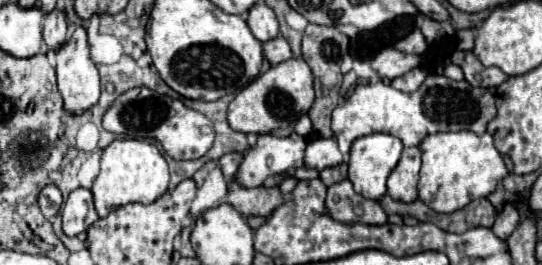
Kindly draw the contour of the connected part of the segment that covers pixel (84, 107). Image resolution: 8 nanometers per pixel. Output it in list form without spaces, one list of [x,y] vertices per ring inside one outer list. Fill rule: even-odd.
[[[82,27],[74,29],[70,43],[66,43],[56,53],[56,75],[58,75],[58,93],[62,95],[64,109],[70,115],[82,115],[98,103],[98,99],[100,99],[100,75],[98,75],[96,65],[90,59],[86,31]]]

